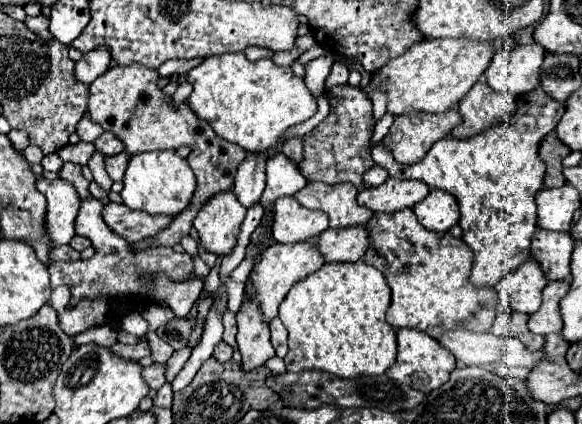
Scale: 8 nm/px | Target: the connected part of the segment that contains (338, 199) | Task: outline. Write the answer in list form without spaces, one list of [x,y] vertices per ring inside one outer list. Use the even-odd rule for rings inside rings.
[[[309,182],[295,194],[299,204],[311,210],[323,210],[329,216],[329,228],[365,226],[373,212],[357,204],[357,188],[353,184],[327,186],[323,182]]]

